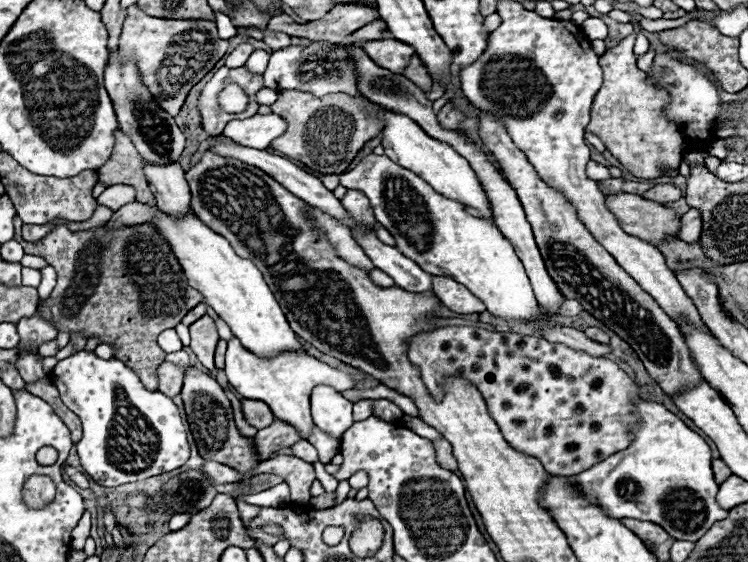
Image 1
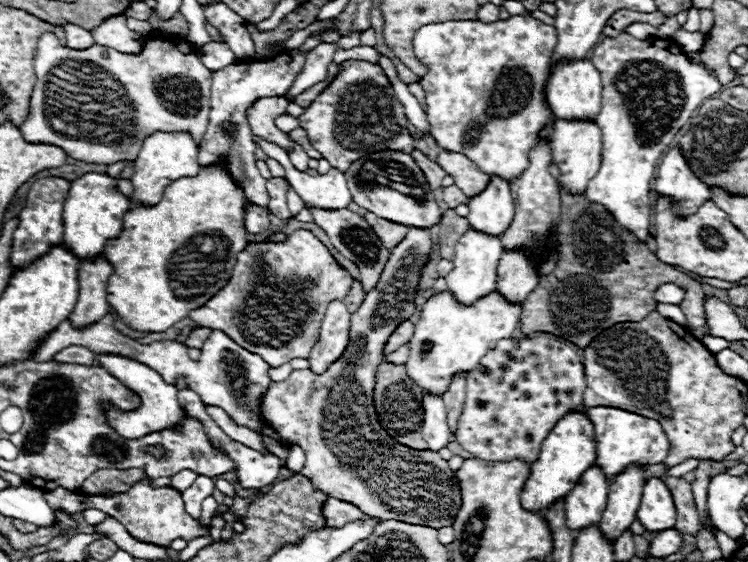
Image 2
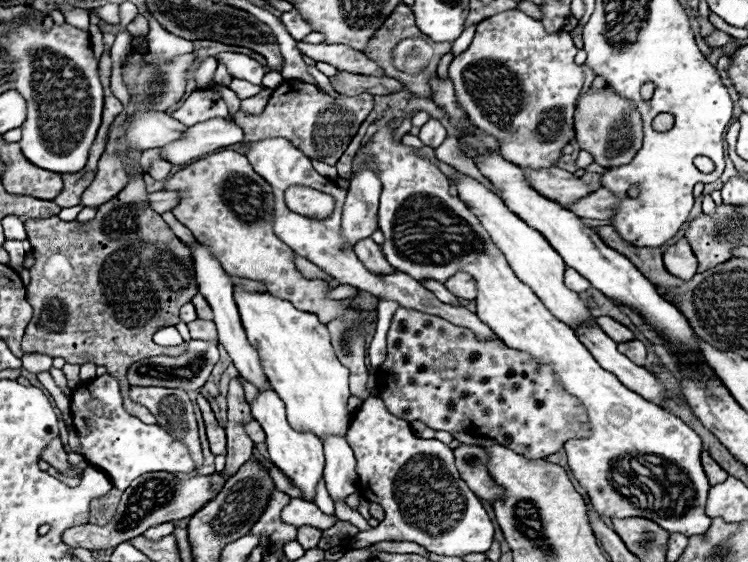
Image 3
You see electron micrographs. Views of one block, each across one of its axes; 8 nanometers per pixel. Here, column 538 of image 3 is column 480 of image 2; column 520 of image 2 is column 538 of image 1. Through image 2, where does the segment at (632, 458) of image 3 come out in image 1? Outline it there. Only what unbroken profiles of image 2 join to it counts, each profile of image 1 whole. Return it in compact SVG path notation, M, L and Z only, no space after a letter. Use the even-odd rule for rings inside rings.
M370 154L354 170L344 172L338 178L340 178L340 185L333 191L336 198L341 200L347 192L346 188L362 190L370 198L370 204L372 204L374 214L376 214L376 220L394 236L396 248L406 258L414 260L428 274L448 276L448 278L454 278L456 282L460 282L460 284L464 284L472 294L476 294L486 304L488 312L492 312L494 316L500 316L504 320L528 322L540 312L538 302L536 302L536 298L532 294L532 286L528 282L528 276L524 274L524 266L516 258L516 252L512 250L508 240L490 222L470 216L462 202L450 200L450 198L438 194L420 176L416 176L414 172L390 162L388 156Z

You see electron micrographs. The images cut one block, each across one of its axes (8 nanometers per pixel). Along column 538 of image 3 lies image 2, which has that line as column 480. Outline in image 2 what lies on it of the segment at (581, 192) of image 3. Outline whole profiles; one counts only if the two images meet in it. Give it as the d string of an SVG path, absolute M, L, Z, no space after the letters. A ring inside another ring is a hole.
M442 152L438 156L438 164L454 178L456 186L466 196L470 196L470 198L476 196L476 194L480 194L488 186L488 182L490 182L490 176L484 174L464 154L458 154L458 152Z

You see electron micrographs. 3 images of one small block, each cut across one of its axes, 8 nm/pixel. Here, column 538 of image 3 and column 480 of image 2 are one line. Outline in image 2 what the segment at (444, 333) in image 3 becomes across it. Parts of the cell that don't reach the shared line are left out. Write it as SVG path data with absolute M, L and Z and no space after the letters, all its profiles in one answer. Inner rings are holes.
M508 338L500 340L494 350L490 350L478 368L474 368L466 378L466 402L464 412L458 420L456 440L480 460L488 462L510 462L524 460L528 464L536 462L540 452L540 442L548 436L548 430L556 426L568 410L586 410L584 406L586 374L580 356L566 344L552 338Z

